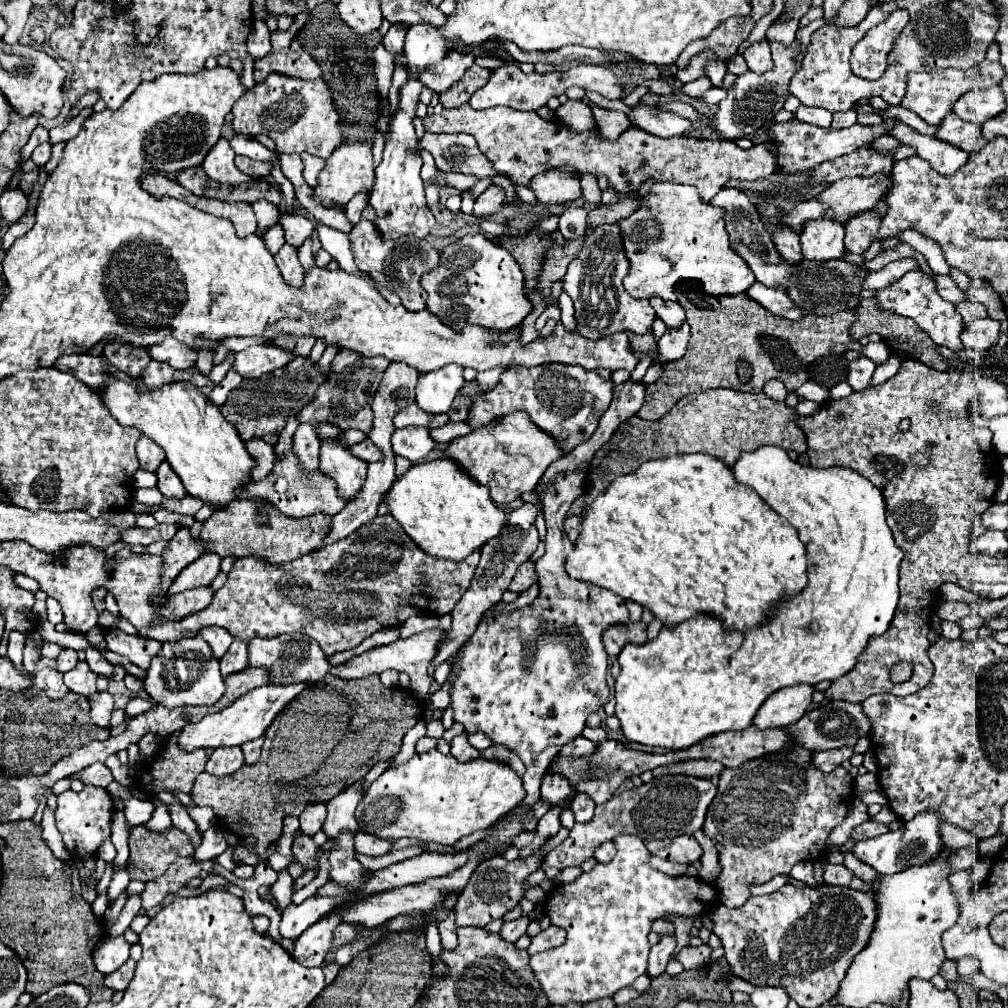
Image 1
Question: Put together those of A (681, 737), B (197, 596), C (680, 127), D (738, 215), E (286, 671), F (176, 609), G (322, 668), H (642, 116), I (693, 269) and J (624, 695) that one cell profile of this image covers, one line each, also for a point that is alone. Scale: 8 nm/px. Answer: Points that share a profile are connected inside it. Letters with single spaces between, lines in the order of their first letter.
A J
B F
C H
D
E G
I

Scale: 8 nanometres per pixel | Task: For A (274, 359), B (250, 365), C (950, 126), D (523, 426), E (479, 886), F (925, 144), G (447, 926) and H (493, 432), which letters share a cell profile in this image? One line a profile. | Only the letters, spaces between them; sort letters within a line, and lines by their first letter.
A B
C
D H
E
F
G

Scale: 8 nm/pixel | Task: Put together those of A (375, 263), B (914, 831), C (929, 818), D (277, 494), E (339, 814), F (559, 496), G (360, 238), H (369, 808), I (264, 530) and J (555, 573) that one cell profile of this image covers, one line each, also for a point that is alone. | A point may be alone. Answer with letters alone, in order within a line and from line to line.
A G
B C
D
E
F J
H
I

